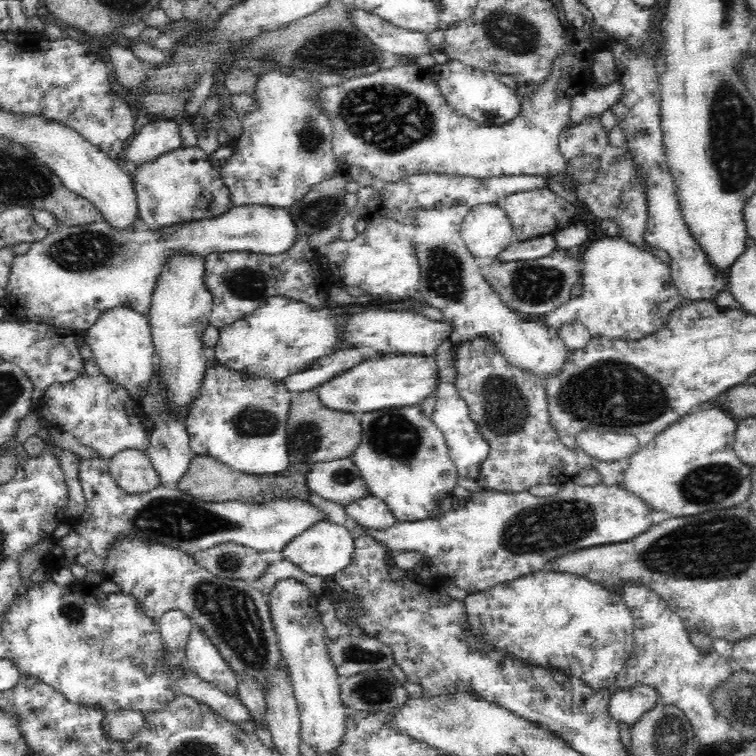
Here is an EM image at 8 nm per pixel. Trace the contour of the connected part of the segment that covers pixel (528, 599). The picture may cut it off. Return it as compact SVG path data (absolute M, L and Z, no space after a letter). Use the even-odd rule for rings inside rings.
M538 569L537 572L522 574L514 580L494 584L484 591L470 593L465 602L475 632L482 632L483 639L490 644L507 649L507 652L515 652L522 661L530 661L532 665L556 666L564 673L580 677L588 686L600 690L615 684L630 658L634 644L632 611L624 605L618 590L608 590L606 586L588 576Z

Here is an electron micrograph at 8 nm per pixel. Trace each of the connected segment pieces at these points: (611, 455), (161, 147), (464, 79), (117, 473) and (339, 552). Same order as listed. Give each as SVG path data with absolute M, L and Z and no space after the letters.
M583 430L575 439L577 446L584 449L584 452L608 462L628 458L642 446L638 436L618 432Z
M162 119L139 124L132 137L132 144L129 144L125 152L127 158L134 163L152 160L162 152L180 148L180 123L178 119Z
M451 59L446 64L436 64L431 70L447 97L448 104L459 116L466 116L487 126L501 126L512 123L522 112L522 99L518 98L512 88L502 84L493 72L480 71Z
M124 448L109 459L109 471L126 492L148 492L162 484L152 459L142 448Z
M326 520L319 522L308 531L296 536L283 552L284 559L302 567L306 573L318 574L322 577L334 575L347 568L355 552L355 536L343 525Z

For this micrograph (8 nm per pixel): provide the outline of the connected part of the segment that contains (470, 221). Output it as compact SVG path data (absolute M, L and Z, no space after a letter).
M500 204L472 207L461 224L461 235L476 258L498 258L514 241L513 226Z

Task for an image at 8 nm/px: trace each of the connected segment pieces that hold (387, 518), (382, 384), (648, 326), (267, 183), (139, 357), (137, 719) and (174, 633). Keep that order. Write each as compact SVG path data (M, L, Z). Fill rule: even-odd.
M371 492L356 498L344 506L346 514L359 524L366 524L372 528L385 528L396 521L396 517L389 510L389 506Z
M385 353L368 361L361 360L356 366L349 368L340 376L320 386L320 398L330 408L350 410L352 412L368 412L390 407L407 407L419 405L422 400L435 396L439 390L439 364L435 355L423 353Z
M608 236L594 241L584 252L580 263L583 280L582 294L564 302L552 312L546 313L545 323L548 327L558 329L562 322L577 320L586 325L591 336L639 339L663 328L682 300L672 282L669 265L660 262L652 253L640 250L633 243L620 238L612 240Z
M296 69L293 75L282 74L278 70L266 71L257 84L263 107L260 112L241 119L243 133L234 141L234 154L226 163L220 165L224 183L232 190L233 205L236 204L268 204L272 206L291 207L312 188L324 180L338 174L344 165L336 161L333 153L332 128L329 119L318 112L316 103L308 99L310 89L318 84L312 83L308 76L310 71Z
M116 304L100 312L87 332L85 342L90 346L103 375L141 399L148 388L148 376L152 376L152 366L156 359L149 317L131 305Z
M120 708L110 710L104 719L103 727L111 736L120 740L130 740L146 724L148 714L152 710L142 708Z
M168 610L160 614L154 624L158 625L162 642L167 648L185 648L192 622L184 611Z

